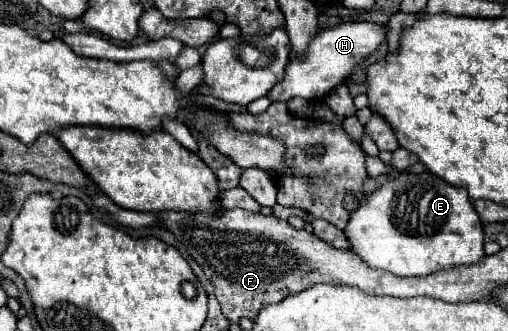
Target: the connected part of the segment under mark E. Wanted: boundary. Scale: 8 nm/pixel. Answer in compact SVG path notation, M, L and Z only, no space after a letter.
M403 171L389 179L351 213L345 239L367 265L401 277L427 275L445 267L471 265L483 257L483 223L479 221L467 189L455 189L441 177Z

